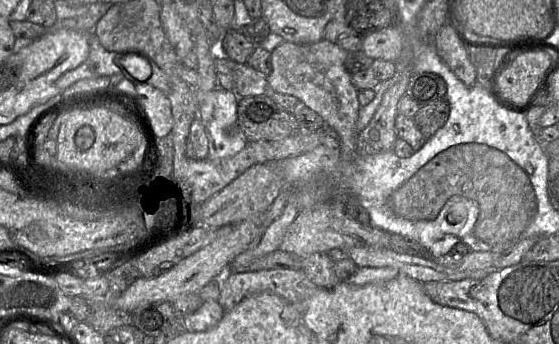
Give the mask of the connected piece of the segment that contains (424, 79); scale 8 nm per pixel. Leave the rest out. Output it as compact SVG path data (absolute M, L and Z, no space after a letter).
M432 72L413 75L406 90L406 95L417 102L420 107L446 98L446 94L447 84L445 80Z

